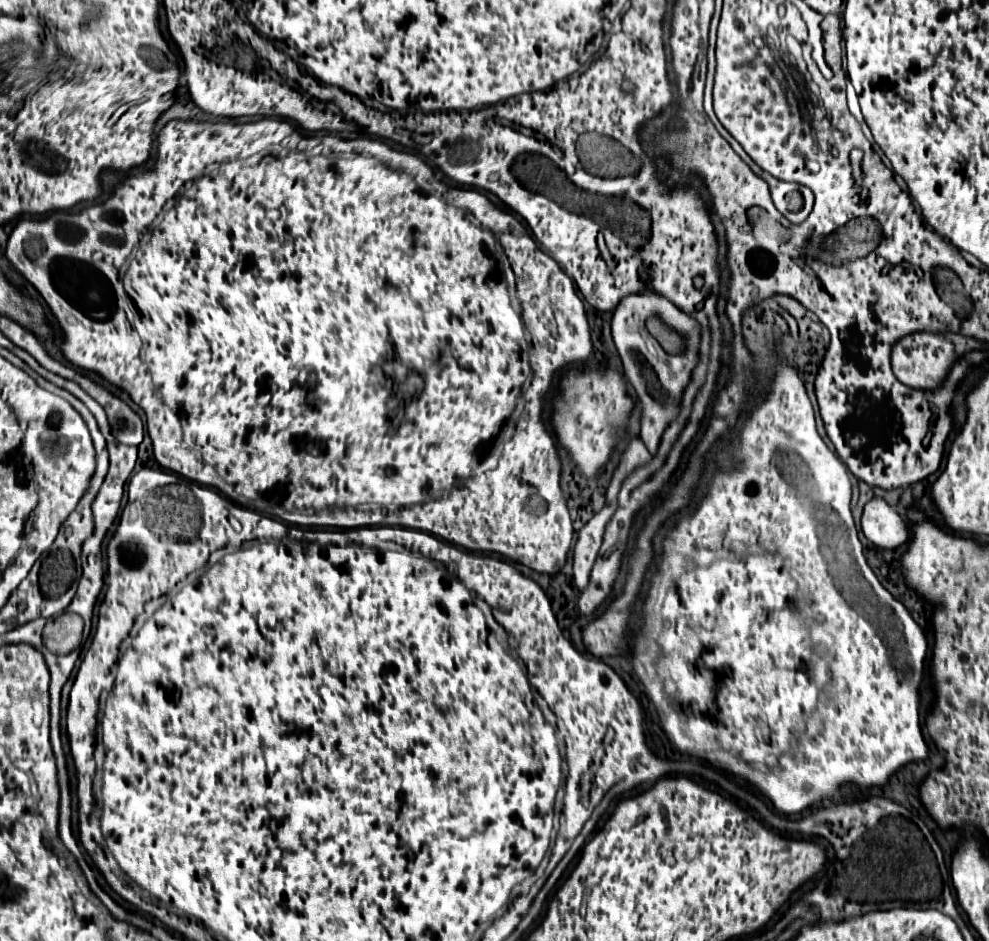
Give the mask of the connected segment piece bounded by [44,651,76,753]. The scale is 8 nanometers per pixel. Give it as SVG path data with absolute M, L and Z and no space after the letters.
M44 651L48 669L50 669L50 743L52 743L53 753L62 749L60 739L60 689L69 679L76 657L66 655L66 657L56 657L50 651Z

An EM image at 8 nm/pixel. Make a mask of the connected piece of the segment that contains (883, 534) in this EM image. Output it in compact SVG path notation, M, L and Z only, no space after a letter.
M872 497L861 517L862 531L880 549L896 549L910 539L907 520L882 497Z

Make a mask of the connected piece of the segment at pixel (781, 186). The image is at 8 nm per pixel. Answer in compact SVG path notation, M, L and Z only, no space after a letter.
M770 173L764 175L766 183L770 185L772 201L776 209L790 221L790 223L802 223L812 211L814 205L814 195L810 189L798 185L798 183L786 183Z

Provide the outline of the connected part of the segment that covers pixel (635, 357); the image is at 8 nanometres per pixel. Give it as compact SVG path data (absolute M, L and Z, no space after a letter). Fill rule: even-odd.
M644 293L644 295L632 295L620 301L620 305L614 311L612 317L612 337L618 349L618 355L622 359L624 375L628 383L634 387L636 397L642 405L642 419L640 419L640 437L646 443L648 451L654 455L660 443L660 435L666 429L666 425L678 415L682 391L690 379L690 373L698 361L698 343L700 343L700 327L698 323L676 309L666 297L656 293ZM658 317L662 323L666 323L670 329L674 329L678 335L682 335L684 345L688 345L688 355L668 355L654 337L650 337L646 329L646 319Z

